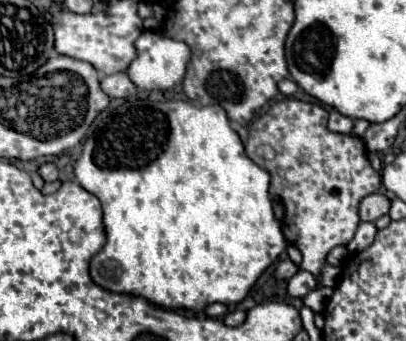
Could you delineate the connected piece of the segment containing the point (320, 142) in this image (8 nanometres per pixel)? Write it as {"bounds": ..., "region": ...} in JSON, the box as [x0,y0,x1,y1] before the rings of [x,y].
{"bounds":[245,99,381,275],"region":[[[297,99],[279,101],[267,113],[263,113],[259,119],[251,123],[249,139],[245,145],[247,157],[271,175],[269,193],[277,197],[285,207],[283,235],[289,243],[293,243],[303,253],[301,269],[313,275],[319,275],[321,267],[327,261],[327,253],[333,247],[347,245],[353,239],[355,229],[359,225],[359,213],[357,213],[359,201],[365,195],[377,193],[381,189],[381,177],[367,159],[367,149],[363,139],[357,135],[341,135],[329,131],[327,117],[329,113],[317,103],[307,103]]]}

